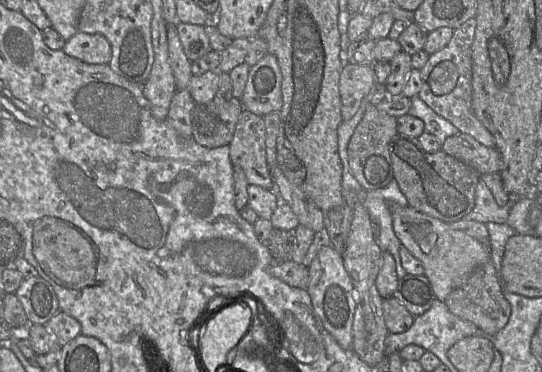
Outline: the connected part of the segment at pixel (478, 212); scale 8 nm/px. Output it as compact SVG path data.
M479 181L476 186L476 200L472 212L462 220L474 220L481 223L506 223L511 206L516 199L510 195L507 205L501 207L497 204L490 189L483 181Z

